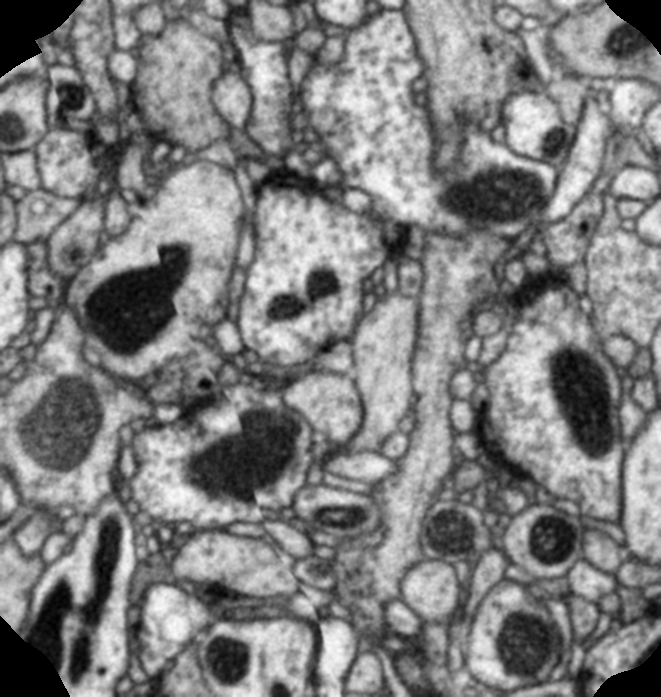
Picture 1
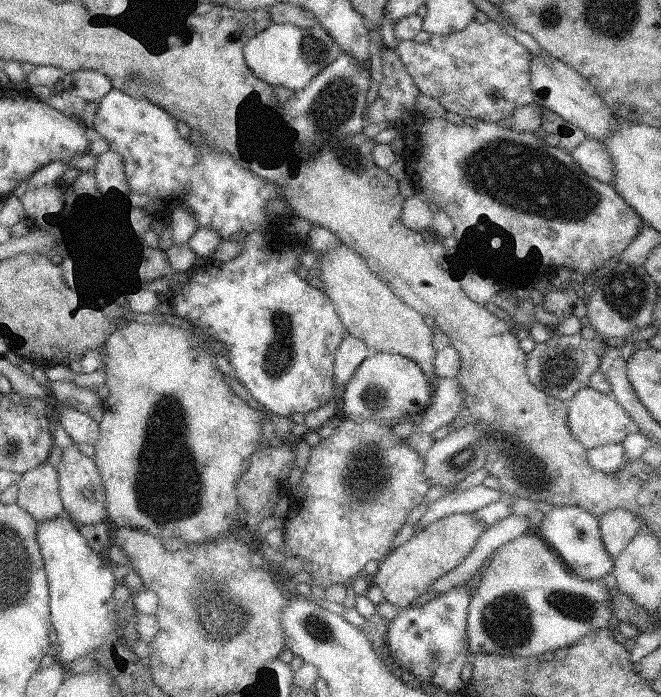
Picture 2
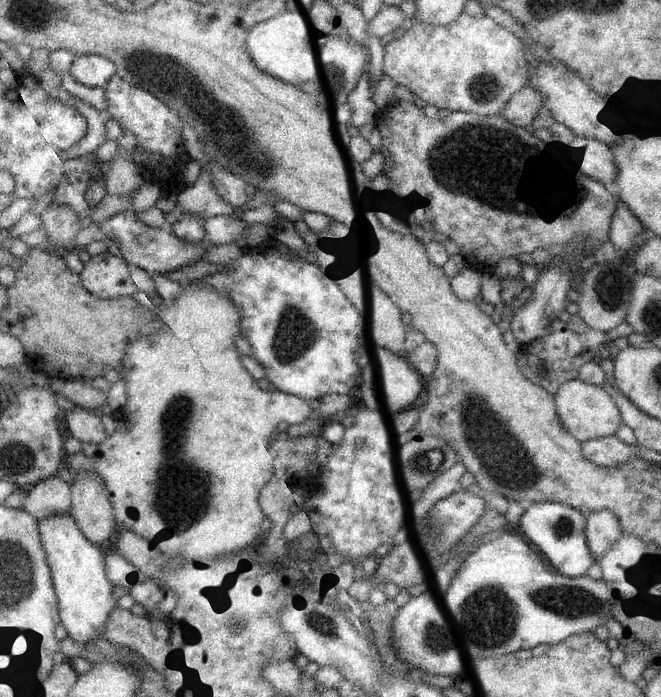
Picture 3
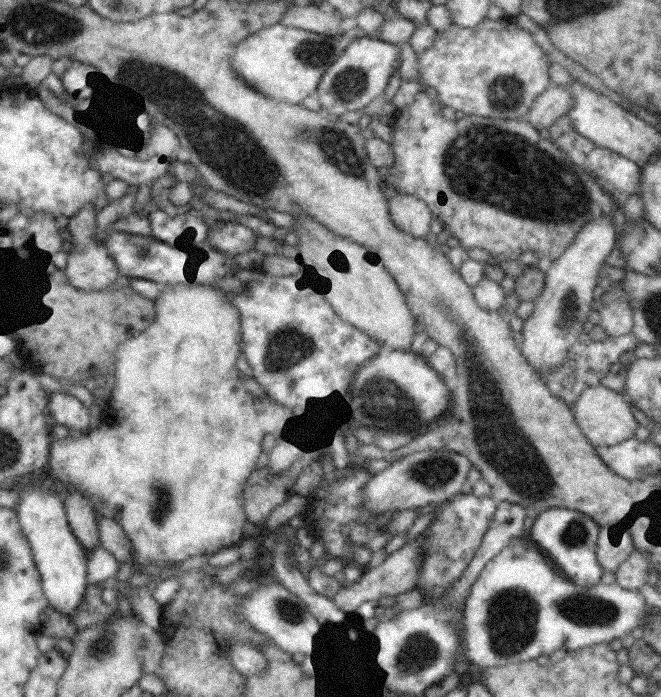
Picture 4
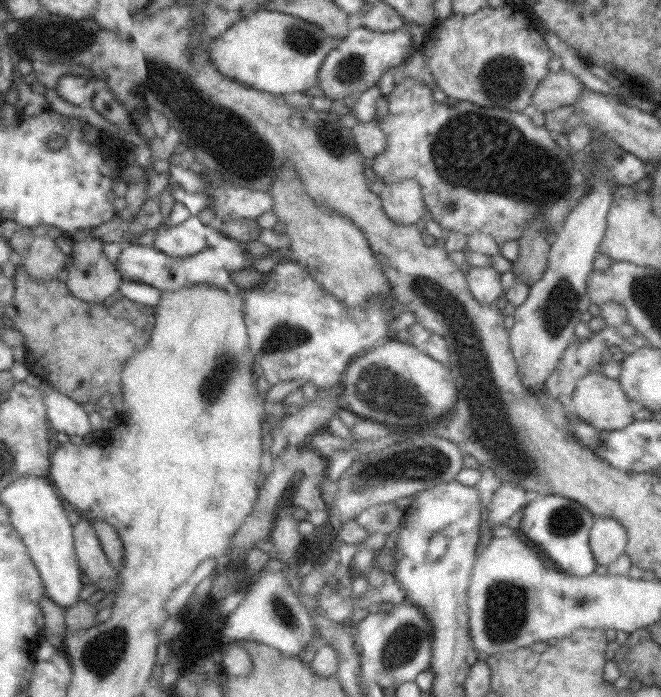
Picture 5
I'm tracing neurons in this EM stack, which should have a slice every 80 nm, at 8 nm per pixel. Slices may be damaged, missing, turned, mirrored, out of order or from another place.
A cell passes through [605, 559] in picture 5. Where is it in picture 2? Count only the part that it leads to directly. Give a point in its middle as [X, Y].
[617, 527]

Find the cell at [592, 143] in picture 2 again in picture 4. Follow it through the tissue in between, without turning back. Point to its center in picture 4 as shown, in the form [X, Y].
[606, 166]

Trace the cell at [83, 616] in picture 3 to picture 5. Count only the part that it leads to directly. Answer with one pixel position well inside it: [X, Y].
[35, 508]

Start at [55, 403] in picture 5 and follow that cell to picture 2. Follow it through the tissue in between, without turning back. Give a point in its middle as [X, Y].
[77, 423]

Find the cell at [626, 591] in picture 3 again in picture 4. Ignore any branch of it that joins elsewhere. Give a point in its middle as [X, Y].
[633, 574]

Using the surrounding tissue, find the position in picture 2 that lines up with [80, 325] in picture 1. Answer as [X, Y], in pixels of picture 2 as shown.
[150, 530]

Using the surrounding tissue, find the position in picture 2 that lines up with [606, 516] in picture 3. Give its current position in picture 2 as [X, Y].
[620, 523]

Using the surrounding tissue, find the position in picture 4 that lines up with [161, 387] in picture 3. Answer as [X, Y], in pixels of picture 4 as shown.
[145, 381]

